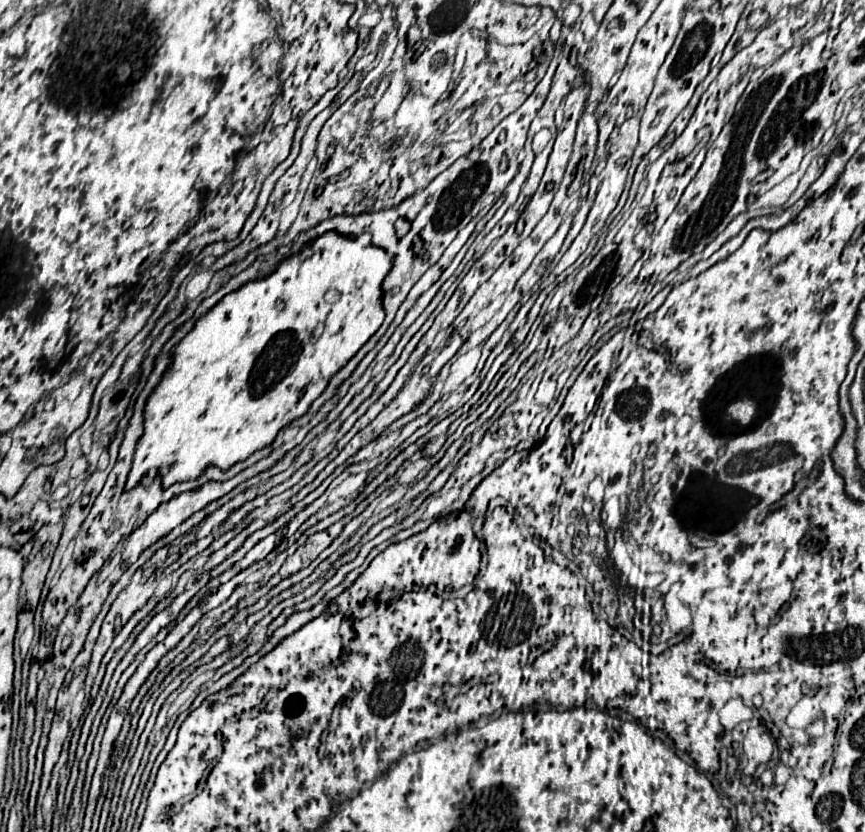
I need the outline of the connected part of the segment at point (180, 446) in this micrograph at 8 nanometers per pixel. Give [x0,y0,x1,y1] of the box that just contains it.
[125,231,393,491]

